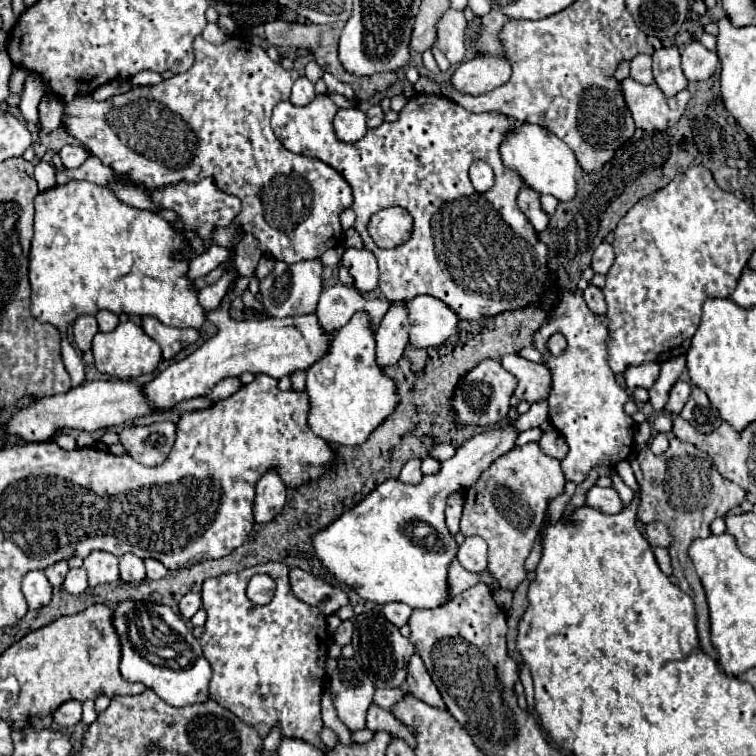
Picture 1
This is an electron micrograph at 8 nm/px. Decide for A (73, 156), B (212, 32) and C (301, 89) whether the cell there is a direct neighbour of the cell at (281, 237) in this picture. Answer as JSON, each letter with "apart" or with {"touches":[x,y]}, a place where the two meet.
{"A":{"touches":[88,149]},"B":{"touches":[213,43]},"C":{"touches":[292,86]}}

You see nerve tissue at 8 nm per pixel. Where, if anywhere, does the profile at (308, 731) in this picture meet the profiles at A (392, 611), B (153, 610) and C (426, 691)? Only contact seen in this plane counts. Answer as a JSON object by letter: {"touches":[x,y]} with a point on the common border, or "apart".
{"A":"apart","B":{"touches":[209,664]},"C":"apart"}

